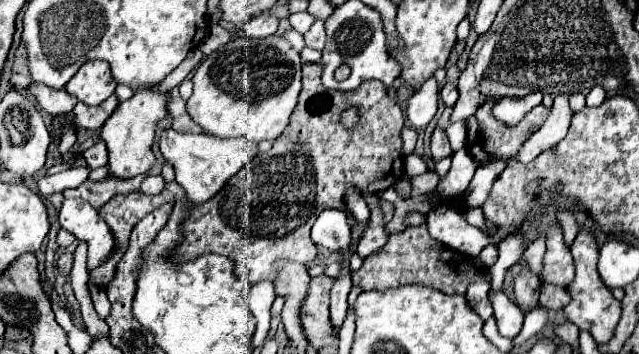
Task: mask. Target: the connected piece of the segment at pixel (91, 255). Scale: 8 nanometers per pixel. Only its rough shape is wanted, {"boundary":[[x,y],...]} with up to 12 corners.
{"boundary":[[65,200],[59,224],[87,242],[89,272],[117,250],[113,232],[85,200]]}

